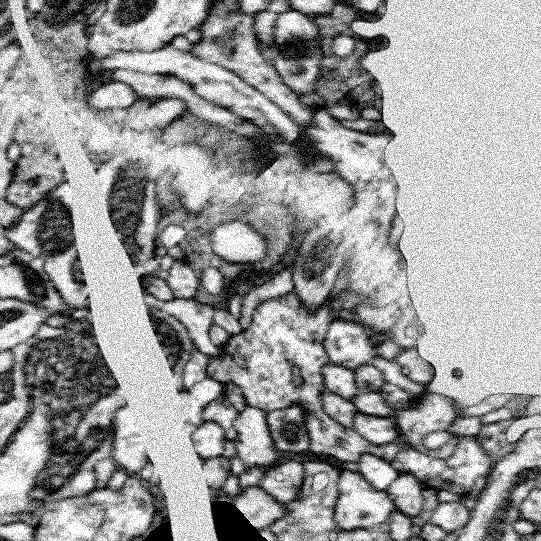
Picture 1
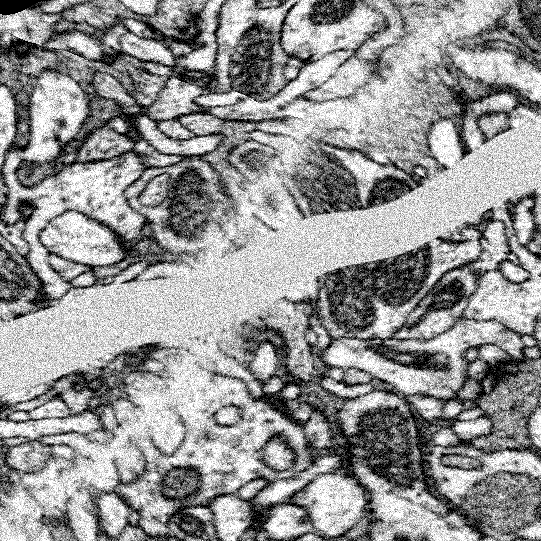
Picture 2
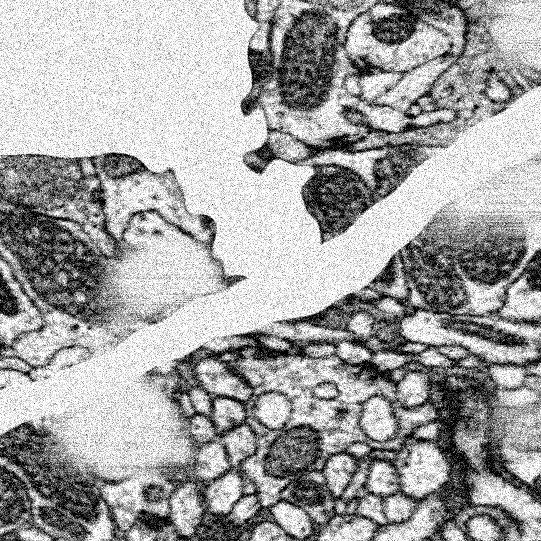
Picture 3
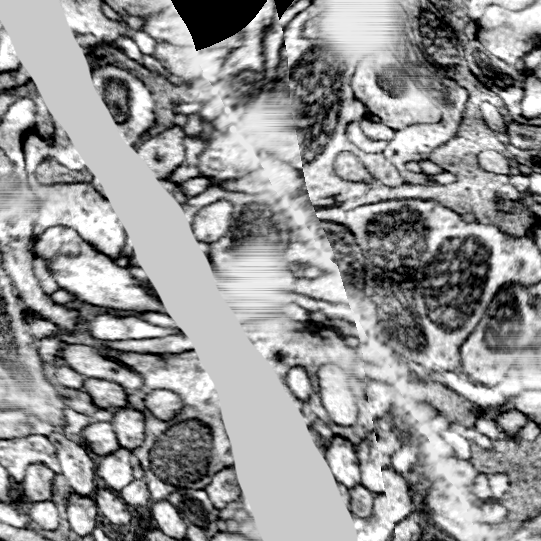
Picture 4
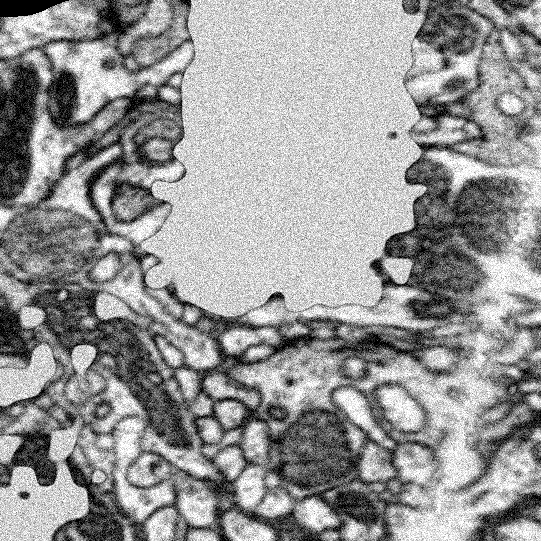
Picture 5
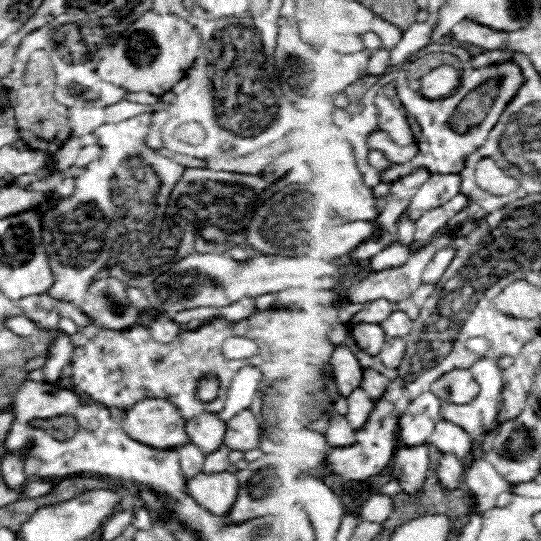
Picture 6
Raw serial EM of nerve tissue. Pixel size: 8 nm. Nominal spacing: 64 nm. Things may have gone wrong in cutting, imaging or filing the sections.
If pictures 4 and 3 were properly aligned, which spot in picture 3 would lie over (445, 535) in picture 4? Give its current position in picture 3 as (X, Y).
(507, 485)

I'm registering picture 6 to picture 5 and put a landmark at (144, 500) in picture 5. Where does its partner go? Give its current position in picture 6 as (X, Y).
(469, 421)

